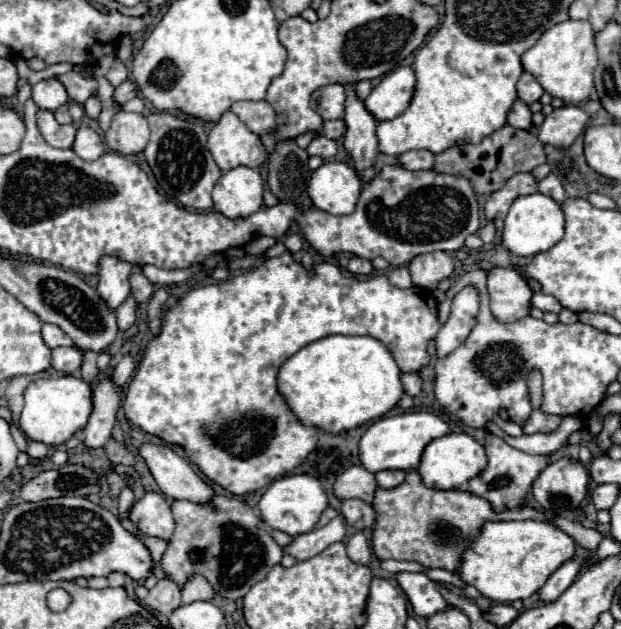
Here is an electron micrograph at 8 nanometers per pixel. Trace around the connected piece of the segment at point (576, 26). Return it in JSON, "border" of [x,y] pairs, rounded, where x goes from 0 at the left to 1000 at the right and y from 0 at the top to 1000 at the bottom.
{"border":[[[910,32],[884,45],[858,76],[839,89],[842,111],[858,118],[890,156],[903,156],[910,165],[936,165],[948,156],[955,140],[955,114],[961,105],[961,83],[955,67],[955,48],[945,32]]]}

